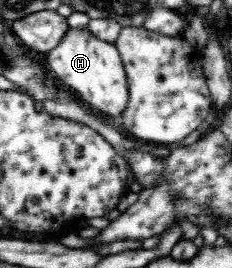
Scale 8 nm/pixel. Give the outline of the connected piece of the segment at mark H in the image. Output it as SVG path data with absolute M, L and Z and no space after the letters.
M69 28L65 37L46 53L46 67L51 76L65 89L74 92L83 104L100 117L120 116L128 102L126 71L114 43L102 41L83 29Z

